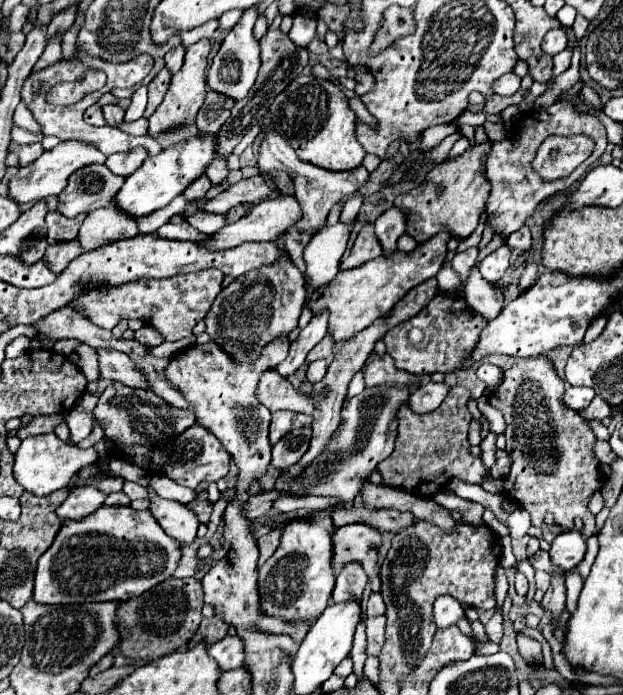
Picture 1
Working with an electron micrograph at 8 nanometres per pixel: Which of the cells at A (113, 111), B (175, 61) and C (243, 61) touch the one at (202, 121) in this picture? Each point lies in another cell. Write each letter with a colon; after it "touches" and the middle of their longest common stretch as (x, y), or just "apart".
A: apart
B: apart
C: touches (223, 94)

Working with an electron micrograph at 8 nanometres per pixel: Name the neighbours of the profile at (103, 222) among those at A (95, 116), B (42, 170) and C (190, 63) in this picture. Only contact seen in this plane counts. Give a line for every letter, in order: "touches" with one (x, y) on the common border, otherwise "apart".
A: apart
B: apart
C: apart

